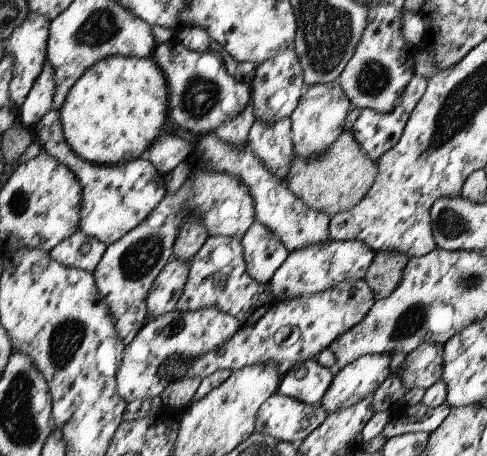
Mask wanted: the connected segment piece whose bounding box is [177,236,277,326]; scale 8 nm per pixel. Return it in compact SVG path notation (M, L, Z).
M208 236L205 244L190 260L189 278L177 304L180 312L196 312L210 306L231 314L243 326L254 326L270 308L277 304L269 284L258 284L246 272L244 245L236 236Z

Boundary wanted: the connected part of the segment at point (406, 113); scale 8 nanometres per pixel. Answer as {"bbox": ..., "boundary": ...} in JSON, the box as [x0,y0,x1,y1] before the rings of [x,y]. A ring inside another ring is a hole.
{"bbox":[344,74,428,162],"boundary":[[[414,74],[410,83],[408,83],[408,86],[404,88],[404,92],[398,96],[394,110],[388,112],[388,114],[382,114],[382,112],[368,108],[352,107],[348,116],[345,118],[344,131],[352,132],[355,139],[361,143],[362,152],[365,152],[374,162],[376,162],[382,154],[386,154],[388,150],[394,148],[395,144],[398,144],[398,140],[402,138],[404,127],[412,114],[412,110],[416,108],[416,104],[418,104],[419,101],[418,99],[421,96],[424,96],[427,86],[428,82],[426,82],[426,78],[422,78],[420,74]]]}

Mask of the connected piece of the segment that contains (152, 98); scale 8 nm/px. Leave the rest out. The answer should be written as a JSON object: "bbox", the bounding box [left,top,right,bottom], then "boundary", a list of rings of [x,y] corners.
{"bbox":[60,56,168,166],"boundary":[[[108,56],[86,70],[60,108],[65,138],[77,156],[114,166],[143,157],[160,138],[168,110],[168,82],[152,57]]]}

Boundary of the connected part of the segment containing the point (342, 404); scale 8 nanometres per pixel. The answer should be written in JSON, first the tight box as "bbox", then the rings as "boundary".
{"bbox":[318,354,390,413],"boundary":[[[390,354],[364,355],[335,371],[336,378],[318,406],[333,413],[353,407],[376,392],[390,372]]]}

